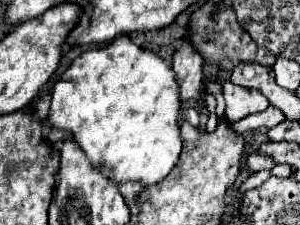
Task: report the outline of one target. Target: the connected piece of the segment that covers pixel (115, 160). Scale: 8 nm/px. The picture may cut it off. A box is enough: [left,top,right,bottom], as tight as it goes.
[49,36,181,184]

